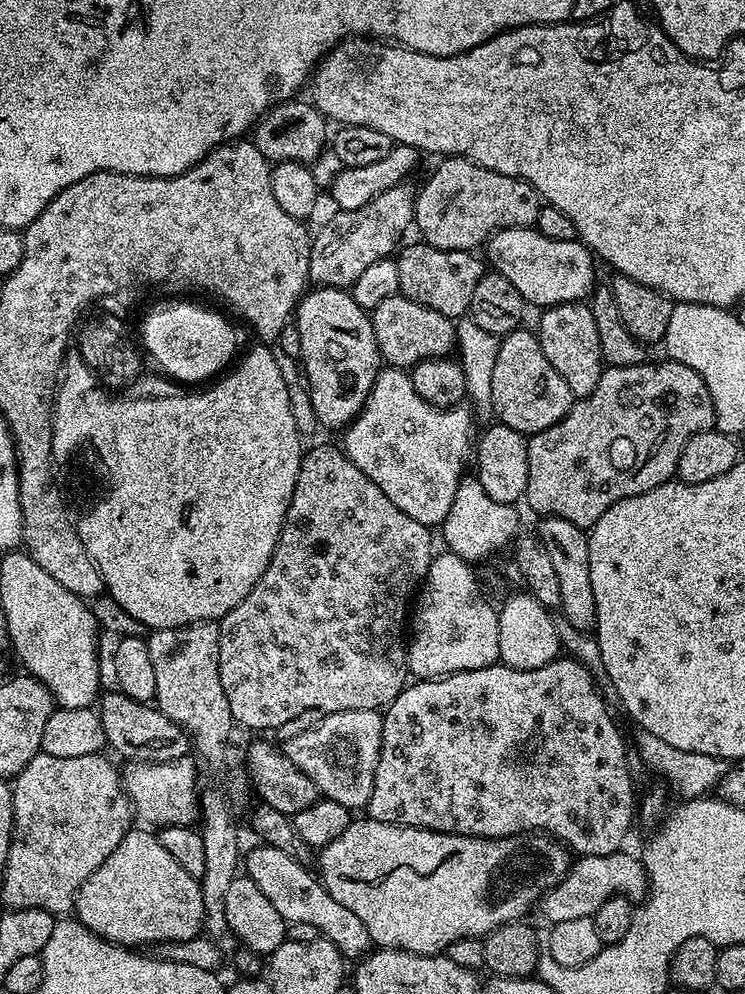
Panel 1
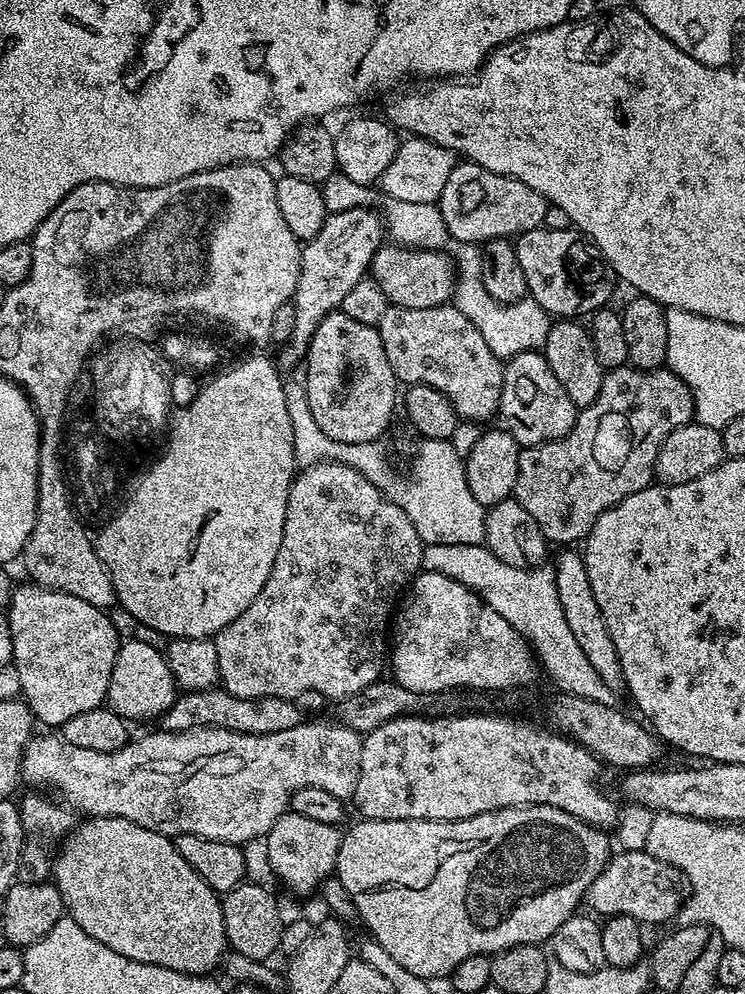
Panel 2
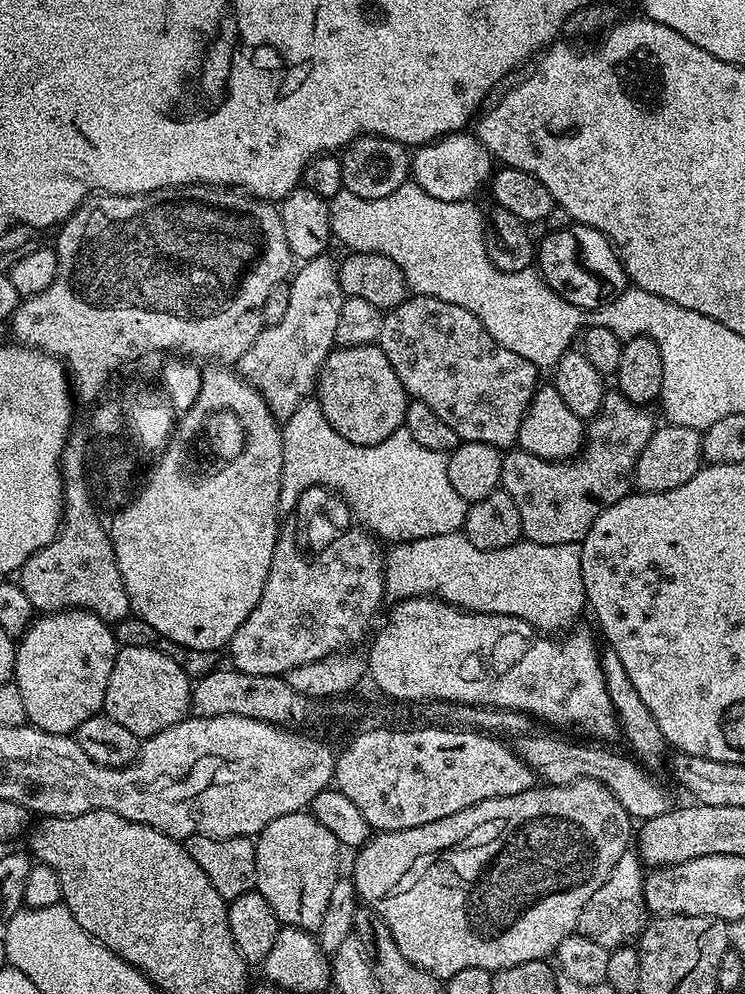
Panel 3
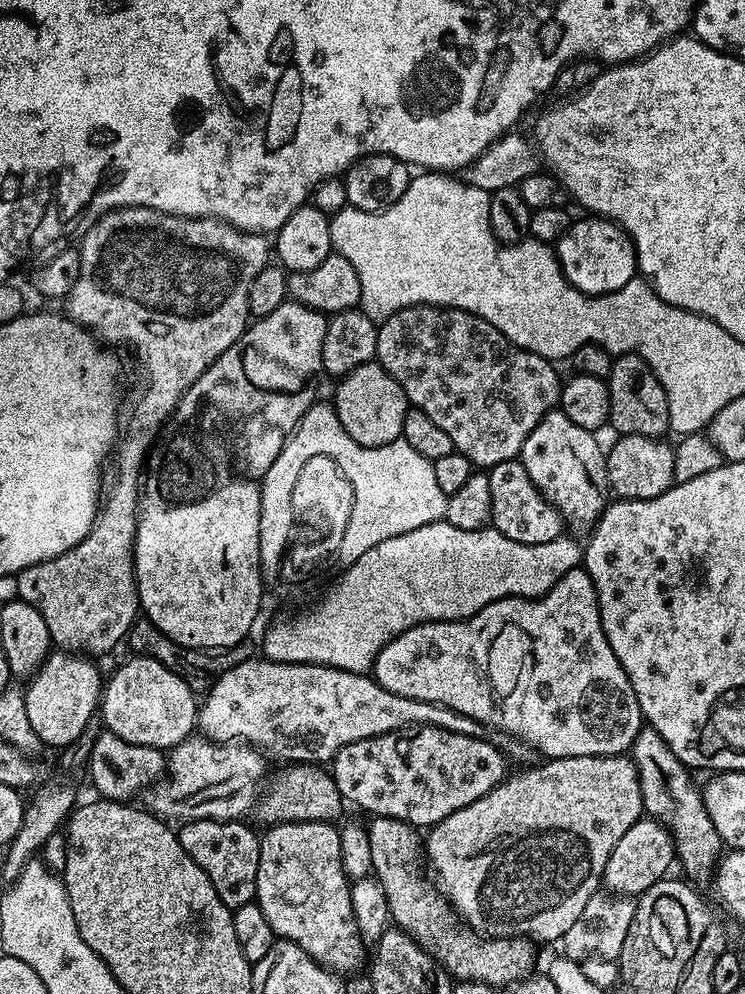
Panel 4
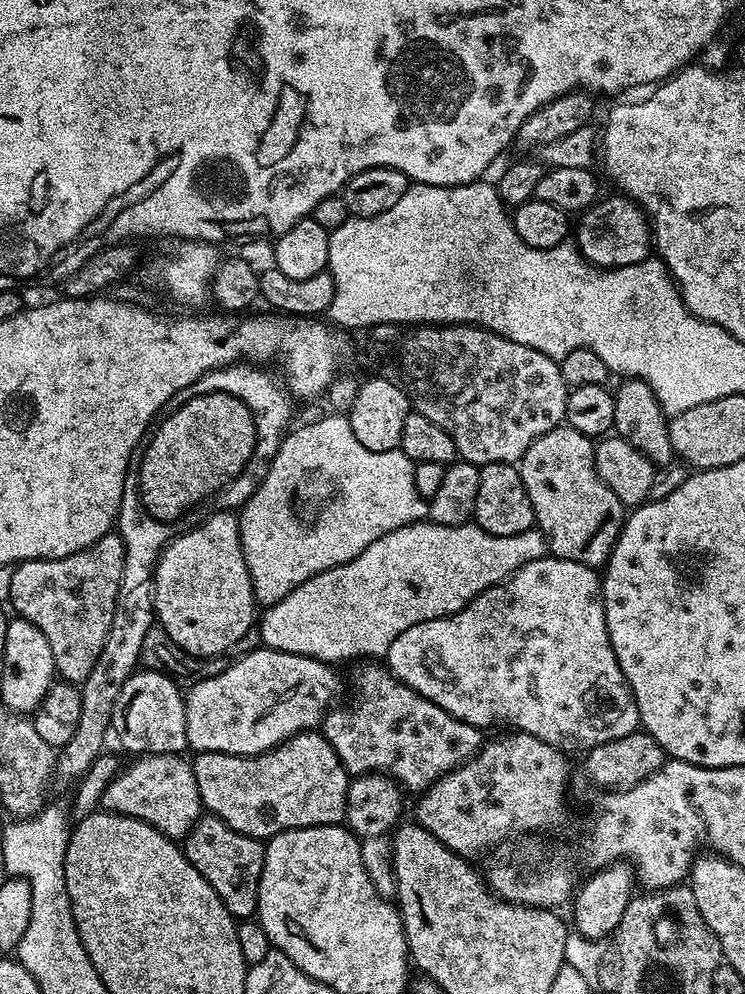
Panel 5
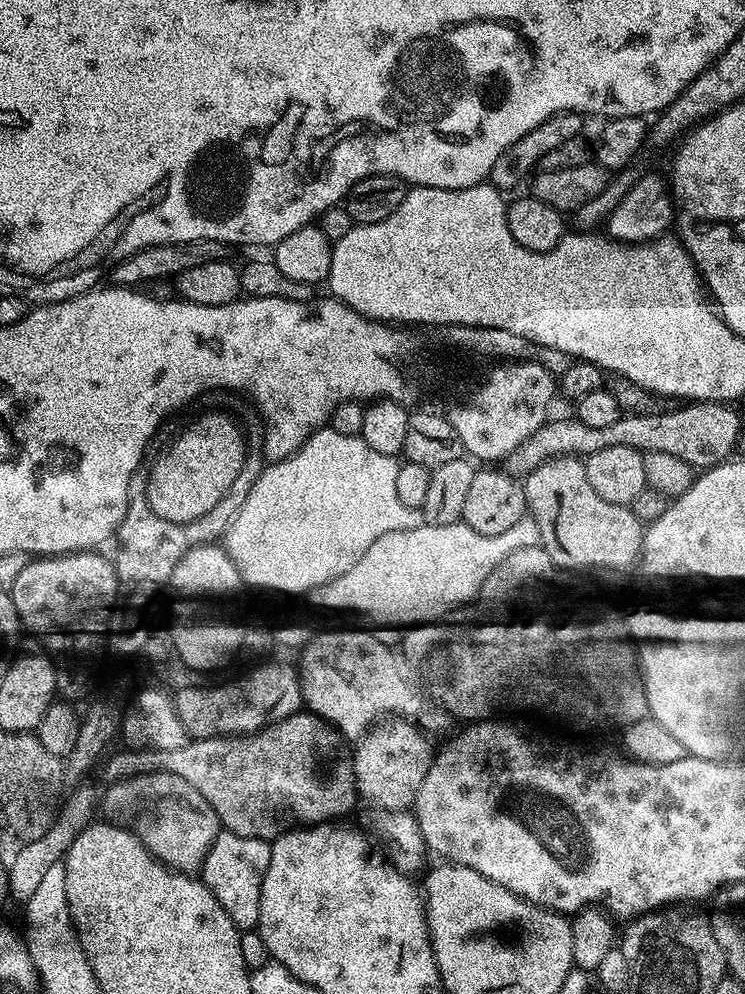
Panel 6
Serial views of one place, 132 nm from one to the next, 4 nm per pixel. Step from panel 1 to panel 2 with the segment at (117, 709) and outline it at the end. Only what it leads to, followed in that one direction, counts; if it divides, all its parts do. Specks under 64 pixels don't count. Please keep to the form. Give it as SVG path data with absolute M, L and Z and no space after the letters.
M213 686L201 692L184 692L177 695L176 701L159 717L158 724L165 732L185 732L195 728L225 728L246 734L274 734L278 730L294 730L294 726L305 723L306 716L295 700L282 698L238 698L224 691L223 687Z

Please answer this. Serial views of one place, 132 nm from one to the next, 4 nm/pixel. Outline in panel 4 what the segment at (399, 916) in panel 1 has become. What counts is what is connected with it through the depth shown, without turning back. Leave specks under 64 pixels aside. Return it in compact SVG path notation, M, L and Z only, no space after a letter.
M621 754L619 756L567 756L566 758L548 758L543 762L537 763L535 766L529 767L527 770L520 770L517 776L509 775L507 778L500 781L500 785L494 790L487 792L482 798L478 798L474 802L470 802L470 806L462 806L462 810L454 810L454 814L450 814L446 818L442 818L442 822L433 824L426 832L426 860L432 863L432 868L436 871L434 875L435 883L438 885L441 892L444 893L449 904L452 905L457 917L467 927L474 932L479 932L485 938L495 938L497 936L523 936L533 942L541 942L540 940L554 940L560 942L566 930L577 921L578 916L582 914L585 909L586 902L589 902L591 896L601 891L602 881L604 879L604 871L606 870L606 862L610 862L610 854L614 850L614 846L618 846L618 838L622 838L622 834L626 834L626 830L630 830L630 826L634 826L634 822L641 819L644 812L644 803L642 802L642 790L638 782L638 770L634 766L634 762L627 755Z

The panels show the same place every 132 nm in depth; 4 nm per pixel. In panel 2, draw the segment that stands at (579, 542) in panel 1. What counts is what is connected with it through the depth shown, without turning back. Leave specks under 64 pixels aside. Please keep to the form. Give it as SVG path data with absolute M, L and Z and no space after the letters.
M564 550L554 562L556 585L558 586L558 602L562 602L562 614L566 614L566 623L579 648L586 653L588 661L598 670L598 678L610 686L618 694L625 691L622 662L618 662L618 650L614 646L614 638L610 638L610 630L606 630L606 618L602 618L602 610L598 610L598 602L594 598L594 590L590 586L590 578L586 575L583 555L576 550Z

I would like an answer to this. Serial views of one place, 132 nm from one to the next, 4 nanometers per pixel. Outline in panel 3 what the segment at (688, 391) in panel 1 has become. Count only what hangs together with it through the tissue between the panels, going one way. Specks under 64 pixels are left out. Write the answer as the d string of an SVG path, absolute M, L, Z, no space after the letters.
M608 390L604 407L587 425L582 451L571 462L543 460L523 450L503 453L500 488L514 500L525 541L546 546L579 544L602 510L629 495L638 454L658 427L648 411L645 405L627 400L619 390Z

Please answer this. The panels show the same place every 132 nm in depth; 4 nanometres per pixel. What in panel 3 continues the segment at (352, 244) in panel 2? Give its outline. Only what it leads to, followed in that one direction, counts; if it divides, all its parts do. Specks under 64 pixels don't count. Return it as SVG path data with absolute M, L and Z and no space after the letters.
M325 254L305 260L295 269L288 284L290 306L282 322L267 325L238 361L239 376L262 394L266 406L280 422L288 420L300 403L313 395L320 368L336 344L338 314L342 314L345 295L338 282L337 261L330 257Z

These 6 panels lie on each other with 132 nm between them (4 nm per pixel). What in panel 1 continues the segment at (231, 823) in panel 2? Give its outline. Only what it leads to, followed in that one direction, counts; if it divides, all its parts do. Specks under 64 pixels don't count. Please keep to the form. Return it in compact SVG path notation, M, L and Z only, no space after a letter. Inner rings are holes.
M377 709L329 712L317 728L308 728L282 744L282 751L306 778L316 783L321 797L350 810L363 809L374 790L374 770L382 746L383 715ZM195 759L171 760L161 764L125 763L122 768L124 792L132 804L132 811L137 821L148 826L167 826L182 824L192 826L198 820L198 783L196 784Z

